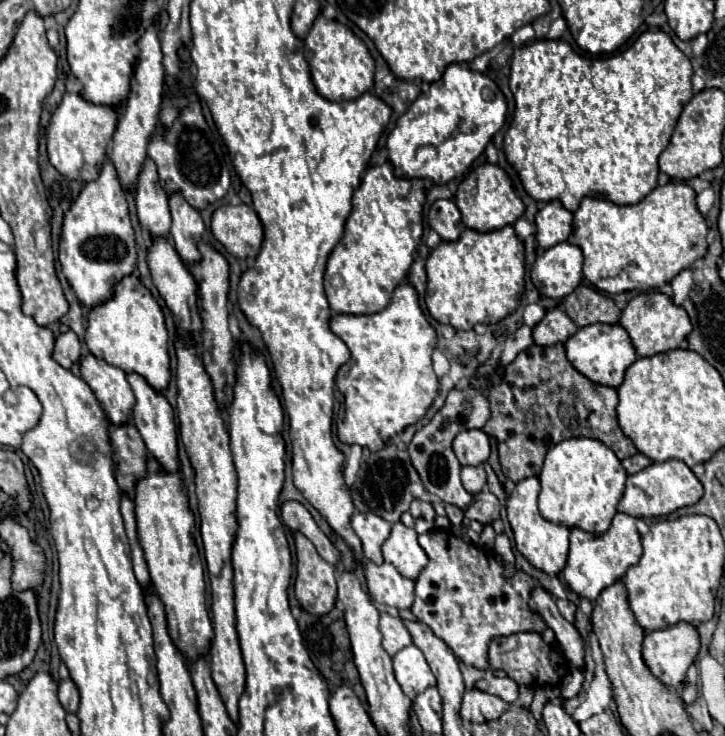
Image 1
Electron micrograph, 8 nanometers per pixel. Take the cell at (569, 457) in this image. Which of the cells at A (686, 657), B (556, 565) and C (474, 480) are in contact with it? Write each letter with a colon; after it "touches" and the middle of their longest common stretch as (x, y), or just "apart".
A: apart
B: touches (540, 512)
C: apart

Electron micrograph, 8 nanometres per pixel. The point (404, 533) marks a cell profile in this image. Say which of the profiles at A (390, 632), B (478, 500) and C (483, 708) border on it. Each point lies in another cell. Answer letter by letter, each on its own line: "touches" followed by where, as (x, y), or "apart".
A: apart
B: apart
C: apart

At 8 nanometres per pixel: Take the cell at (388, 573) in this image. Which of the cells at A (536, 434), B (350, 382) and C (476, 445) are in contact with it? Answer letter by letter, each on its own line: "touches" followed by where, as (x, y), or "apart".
A: apart
B: apart
C: apart

